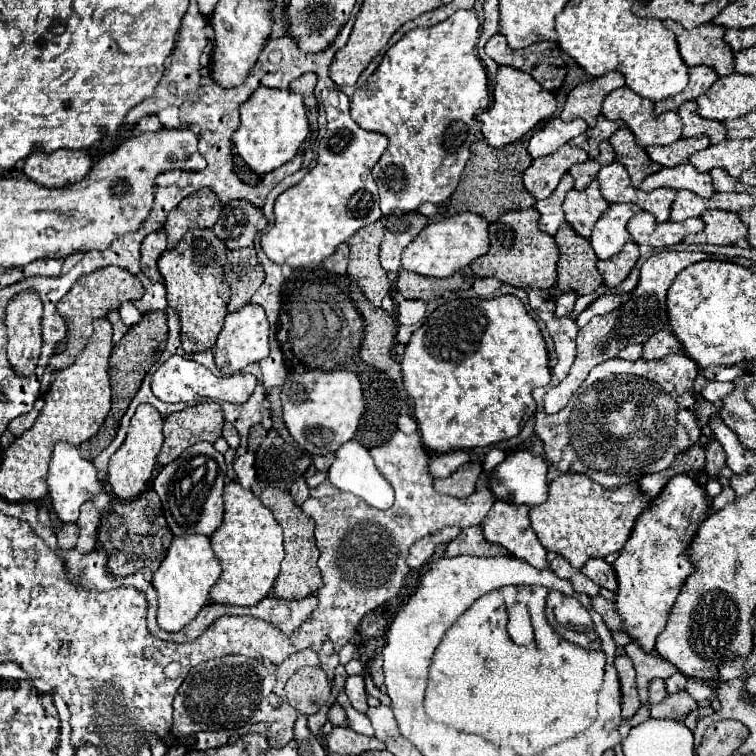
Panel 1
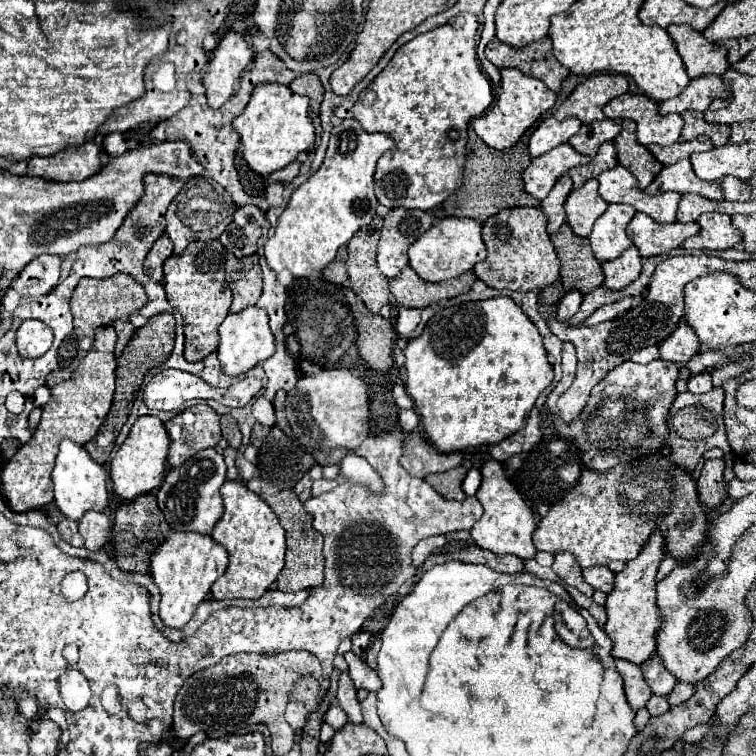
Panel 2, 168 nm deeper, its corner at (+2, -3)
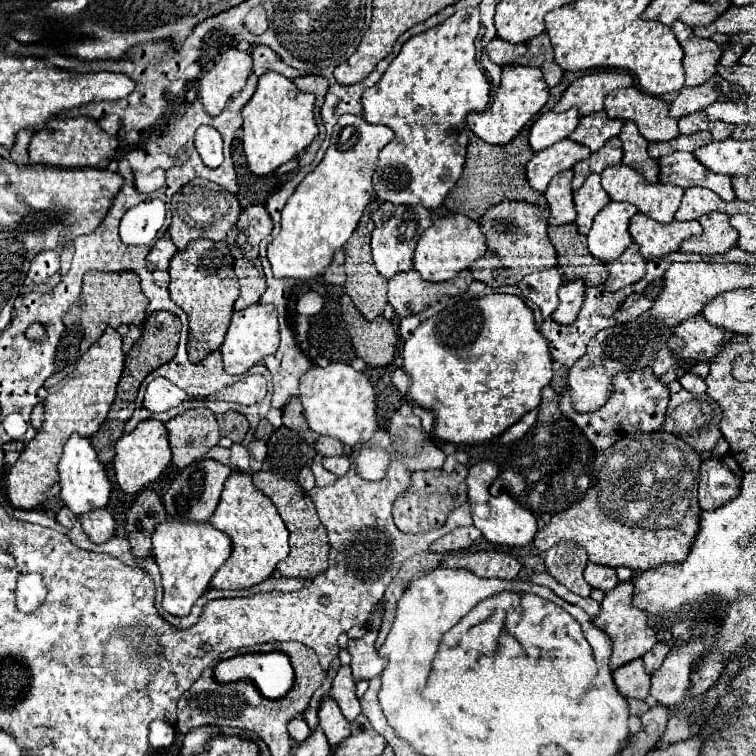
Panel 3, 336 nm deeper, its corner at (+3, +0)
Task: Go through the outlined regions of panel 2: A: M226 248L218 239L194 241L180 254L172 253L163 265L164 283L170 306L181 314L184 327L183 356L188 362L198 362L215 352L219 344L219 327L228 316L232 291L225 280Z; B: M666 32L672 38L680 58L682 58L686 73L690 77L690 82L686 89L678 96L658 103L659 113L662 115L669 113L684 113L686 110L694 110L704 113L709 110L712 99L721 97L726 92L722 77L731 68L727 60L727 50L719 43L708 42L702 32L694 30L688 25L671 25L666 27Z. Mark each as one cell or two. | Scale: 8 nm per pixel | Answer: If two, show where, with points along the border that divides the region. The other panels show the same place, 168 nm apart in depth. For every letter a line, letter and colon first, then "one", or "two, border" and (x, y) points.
A: one
B: two, border (720, 76), (705, 74), (691, 79)

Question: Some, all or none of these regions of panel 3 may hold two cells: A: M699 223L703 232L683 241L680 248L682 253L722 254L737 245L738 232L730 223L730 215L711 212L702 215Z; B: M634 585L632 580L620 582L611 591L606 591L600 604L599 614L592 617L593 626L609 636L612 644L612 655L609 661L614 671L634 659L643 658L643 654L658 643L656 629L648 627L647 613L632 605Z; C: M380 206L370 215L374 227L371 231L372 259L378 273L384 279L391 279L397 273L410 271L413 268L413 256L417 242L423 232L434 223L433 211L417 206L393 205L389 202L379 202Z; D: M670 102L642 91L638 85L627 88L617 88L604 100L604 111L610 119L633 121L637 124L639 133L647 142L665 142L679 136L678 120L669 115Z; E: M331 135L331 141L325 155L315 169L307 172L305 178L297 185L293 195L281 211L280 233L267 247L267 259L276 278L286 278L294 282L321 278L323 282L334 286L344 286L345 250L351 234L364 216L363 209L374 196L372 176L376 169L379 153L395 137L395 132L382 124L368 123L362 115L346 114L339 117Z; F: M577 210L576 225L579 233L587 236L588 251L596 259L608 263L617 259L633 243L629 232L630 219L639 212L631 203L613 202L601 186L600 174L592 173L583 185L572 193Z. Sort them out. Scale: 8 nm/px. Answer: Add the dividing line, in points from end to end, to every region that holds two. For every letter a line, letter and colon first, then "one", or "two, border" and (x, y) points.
A: one
B: one
C: one
D: one
E: two, border (343, 248), (340, 247), (333, 254), (332, 261), (324, 269), (321, 277)
F: two, border (610, 200), (593, 218), (587, 235)

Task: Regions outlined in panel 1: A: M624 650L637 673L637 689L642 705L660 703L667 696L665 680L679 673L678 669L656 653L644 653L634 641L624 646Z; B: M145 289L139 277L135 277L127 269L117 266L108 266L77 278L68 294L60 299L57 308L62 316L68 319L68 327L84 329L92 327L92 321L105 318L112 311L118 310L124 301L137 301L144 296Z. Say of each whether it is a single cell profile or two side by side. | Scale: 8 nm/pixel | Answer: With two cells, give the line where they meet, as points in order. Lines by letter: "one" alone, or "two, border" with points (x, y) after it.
A: two, border (664, 680), (654, 677), (648, 682), (649, 703)
B: one

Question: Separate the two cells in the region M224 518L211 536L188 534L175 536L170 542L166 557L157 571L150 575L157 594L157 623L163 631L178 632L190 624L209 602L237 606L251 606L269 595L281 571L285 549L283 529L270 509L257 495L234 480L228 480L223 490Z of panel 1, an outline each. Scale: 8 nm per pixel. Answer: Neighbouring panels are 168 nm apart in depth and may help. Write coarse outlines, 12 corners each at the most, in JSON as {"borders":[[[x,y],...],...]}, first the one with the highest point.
{"borders":[[[234,480],[210,536],[211,603],[251,606],[281,571],[283,529]],[[175,536],[150,575],[157,623],[178,632],[222,573],[210,536]]]}

